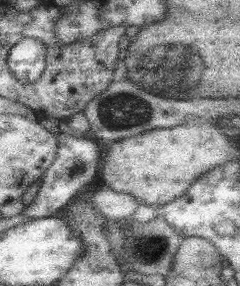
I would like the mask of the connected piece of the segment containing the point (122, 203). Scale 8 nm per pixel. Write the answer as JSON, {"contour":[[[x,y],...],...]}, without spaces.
{"contour":[[[99,187],[90,198],[90,205],[107,220],[129,219],[141,203],[133,196],[115,192],[109,187]]]}

